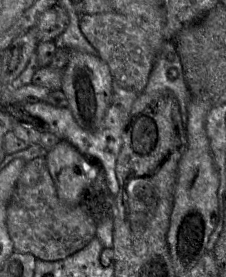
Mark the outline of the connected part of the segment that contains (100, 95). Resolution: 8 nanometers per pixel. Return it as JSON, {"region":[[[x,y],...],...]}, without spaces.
{"region":[[[74,49],[69,51],[68,63],[63,69],[61,89],[77,124],[86,131],[97,132],[102,128],[106,111],[112,102],[114,80],[108,65],[97,54]]]}

